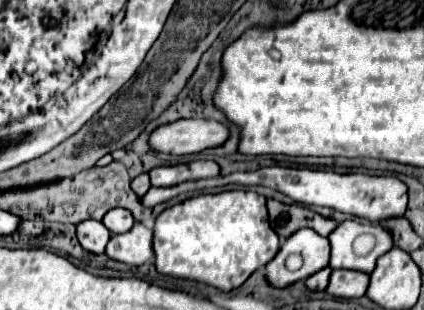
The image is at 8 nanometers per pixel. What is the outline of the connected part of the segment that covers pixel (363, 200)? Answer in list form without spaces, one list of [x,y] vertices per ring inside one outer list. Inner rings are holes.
[[[271,165],[259,168],[255,172],[233,172],[229,176],[217,176],[217,178],[205,178],[205,180],[193,180],[193,182],[181,182],[177,186],[169,188],[149,188],[149,192],[141,198],[145,206],[157,206],[181,192],[189,190],[205,190],[225,184],[241,184],[241,186],[267,186],[273,190],[279,190],[293,198],[299,204],[307,206],[327,206],[337,212],[353,214],[359,218],[367,218],[371,222],[389,218],[389,216],[403,216],[407,208],[407,188],[399,178],[393,176],[367,176],[367,174],[335,174],[335,172],[321,172],[310,168],[283,167]]]

